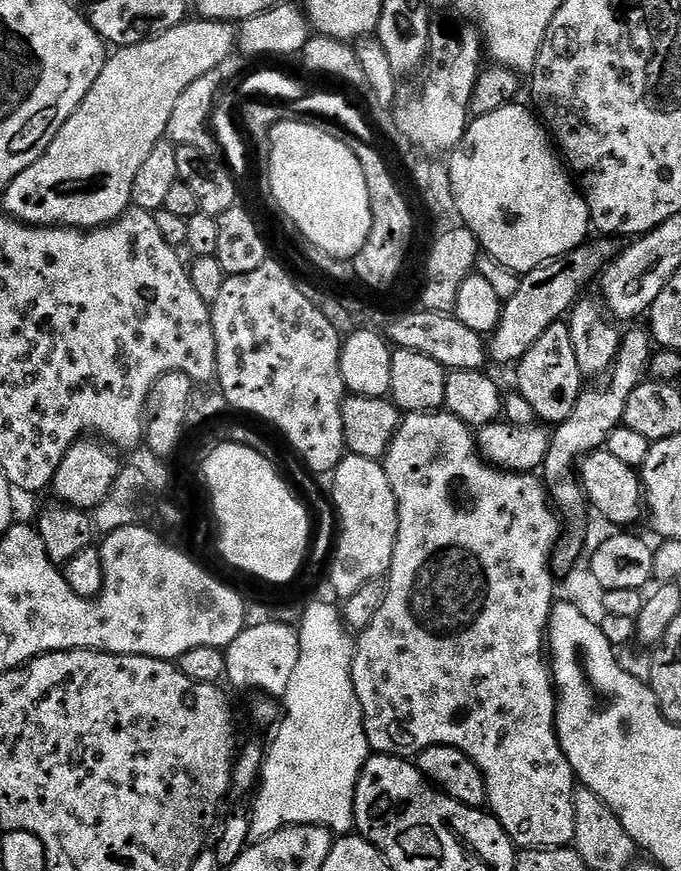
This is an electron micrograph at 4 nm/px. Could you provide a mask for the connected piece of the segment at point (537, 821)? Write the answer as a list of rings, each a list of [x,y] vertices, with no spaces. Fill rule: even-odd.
[[[447,410],[438,412],[409,412],[401,419],[400,428],[394,434],[392,444],[388,448],[388,453],[382,458],[384,469],[386,470],[386,478],[390,478],[390,490],[394,490],[394,498],[398,506],[398,538],[394,546],[394,558],[392,565],[388,567],[388,593],[386,594],[386,602],[382,602],[382,610],[378,610],[378,615],[374,617],[374,622],[370,622],[370,626],[365,632],[359,633],[358,639],[355,641],[356,653],[352,659],[352,677],[354,678],[354,690],[358,694],[358,702],[362,706],[362,714],[364,715],[364,729],[366,730],[366,738],[368,739],[368,747],[373,753],[381,756],[402,756],[405,758],[415,758],[419,756],[422,750],[433,748],[434,746],[450,746],[462,750],[462,754],[466,754],[476,763],[478,770],[484,779],[484,785],[488,791],[487,807],[493,816],[500,821],[500,825],[506,830],[506,834],[511,838],[512,843],[517,849],[526,848],[567,848],[574,841],[574,798],[576,797],[576,789],[578,781],[572,772],[570,762],[566,758],[566,754],[560,745],[560,739],[556,733],[556,685],[552,679],[552,670],[549,661],[546,659],[546,633],[548,631],[548,620],[552,617],[552,606],[557,599],[557,581],[552,575],[552,554],[556,550],[557,544],[560,543],[562,535],[562,524],[558,519],[557,513],[554,511],[553,505],[550,503],[550,497],[546,491],[546,485],[539,475],[525,474],[522,472],[501,472],[499,468],[493,468],[487,463],[483,456],[480,455],[476,446],[476,437],[473,429],[467,424],[463,424],[458,418],[454,418]]]

